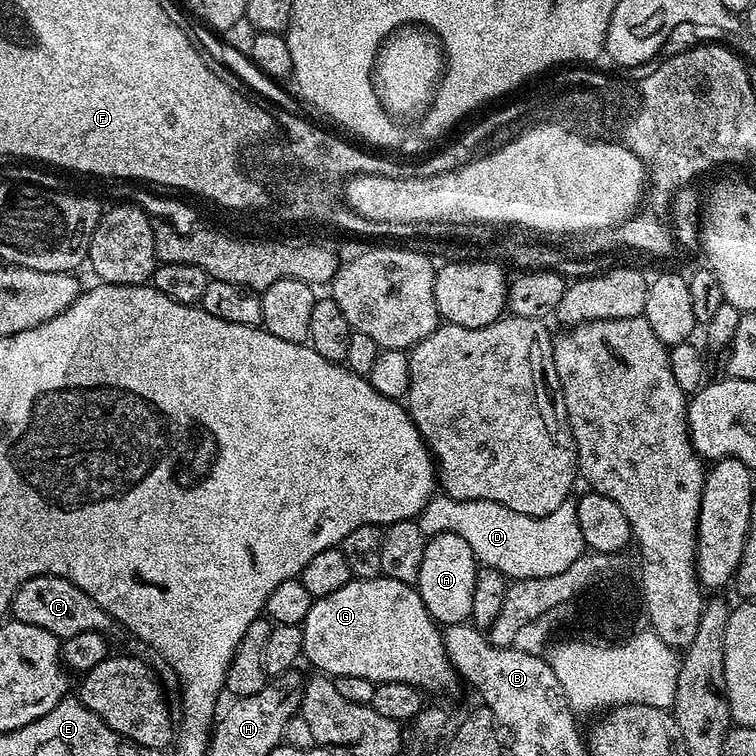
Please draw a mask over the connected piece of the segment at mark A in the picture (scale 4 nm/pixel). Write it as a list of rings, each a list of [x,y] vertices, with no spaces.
[[[438,533],[428,540],[422,554],[422,570],[418,570],[415,587],[426,610],[441,626],[463,624],[471,617],[474,603],[474,582],[478,561],[464,538],[454,533]]]

